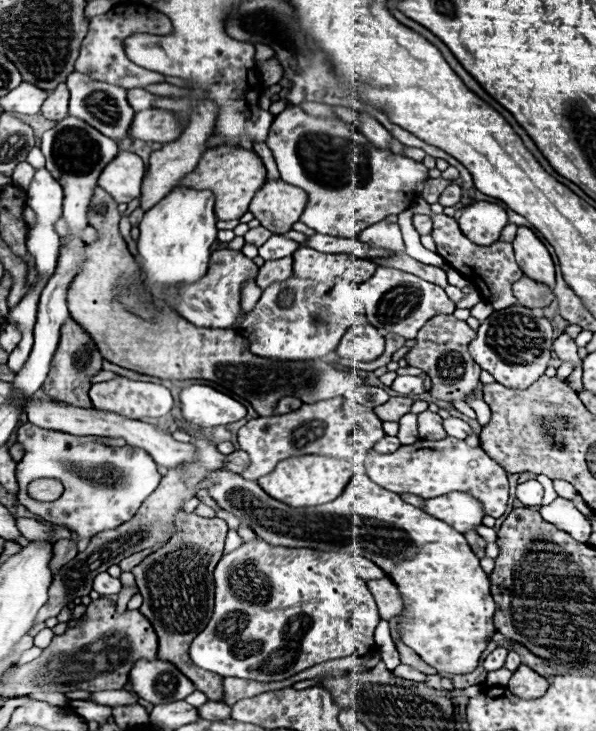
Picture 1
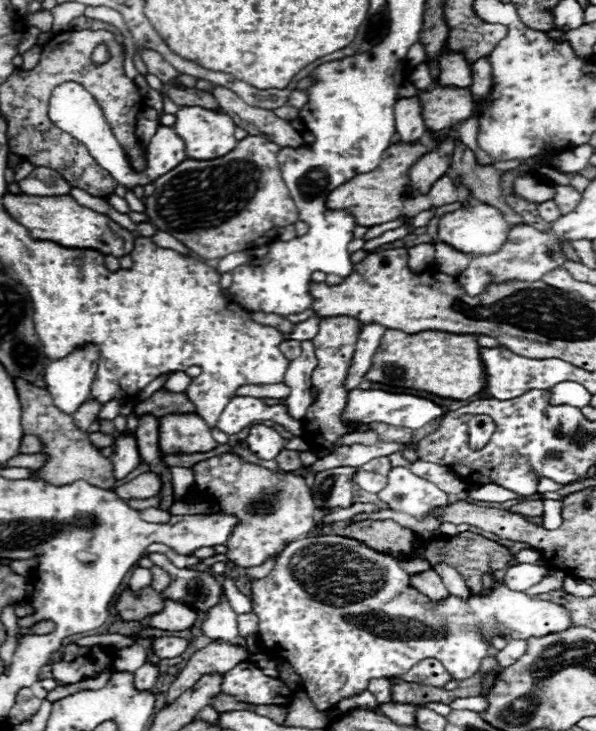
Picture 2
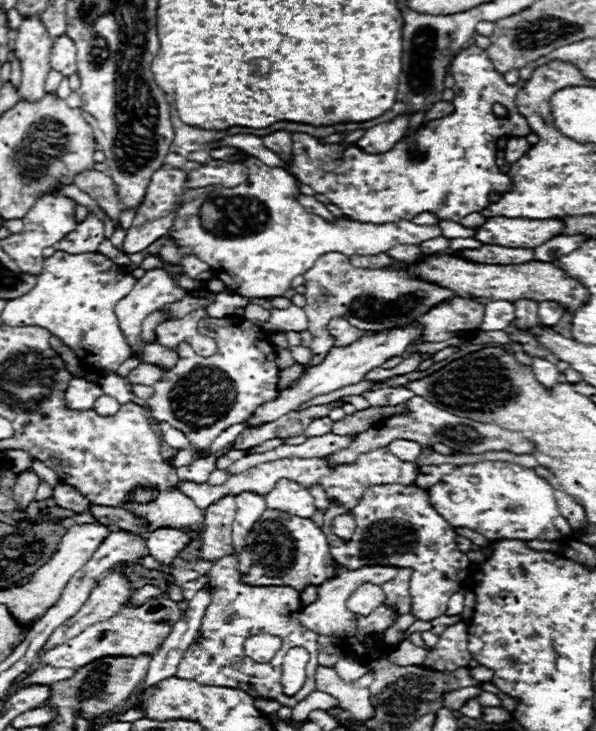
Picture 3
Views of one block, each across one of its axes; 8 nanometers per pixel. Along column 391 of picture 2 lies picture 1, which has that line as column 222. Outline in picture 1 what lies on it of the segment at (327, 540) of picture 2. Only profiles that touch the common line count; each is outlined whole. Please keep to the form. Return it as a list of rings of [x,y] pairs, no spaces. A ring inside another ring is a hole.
[[[254,538],[224,554],[214,568],[214,614],[190,646],[192,662],[222,678],[280,682],[328,660],[346,658],[356,652],[358,656],[368,654],[376,646],[374,628],[378,626],[380,616],[366,582],[352,570],[352,555],[270,546],[262,538]]]

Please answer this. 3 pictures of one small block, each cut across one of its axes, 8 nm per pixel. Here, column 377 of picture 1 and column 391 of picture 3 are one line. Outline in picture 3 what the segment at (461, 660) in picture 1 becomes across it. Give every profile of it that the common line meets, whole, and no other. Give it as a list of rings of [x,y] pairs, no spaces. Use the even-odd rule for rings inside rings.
[[[414,482],[408,486],[372,486],[364,492],[364,498],[350,512],[356,520],[356,532],[352,540],[344,542],[332,532],[332,520],[344,514],[344,506],[330,500],[324,512],[324,534],[330,542],[334,560],[348,570],[358,570],[362,566],[390,564],[400,568],[412,568],[410,596],[412,614],[418,620],[434,620],[446,614],[446,604],[454,592],[458,592],[470,572],[470,560],[456,546],[454,528],[436,512],[430,504],[430,492],[418,488]]]

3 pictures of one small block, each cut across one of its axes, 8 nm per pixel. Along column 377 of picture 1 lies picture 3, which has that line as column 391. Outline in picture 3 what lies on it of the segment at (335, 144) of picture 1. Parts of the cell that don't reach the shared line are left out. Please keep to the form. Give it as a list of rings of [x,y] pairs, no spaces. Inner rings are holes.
[[[468,46],[468,48],[464,48],[464,50],[460,50],[458,54],[456,54],[456,58],[452,60],[452,66],[450,66],[450,76],[454,78],[454,114],[450,114],[450,116],[444,116],[444,118],[438,118],[438,120],[430,120],[426,126],[420,126],[418,130],[414,130],[410,136],[406,136],[406,138],[402,138],[396,146],[392,146],[392,150],[388,150],[388,154],[364,154],[364,150],[360,150],[358,146],[356,146],[356,142],[344,142],[344,144],[324,144],[324,142],[320,142],[318,138],[314,138],[314,136],[310,136],[310,134],[304,134],[304,132],[292,132],[292,164],[284,164],[284,160],[278,156],[278,154],[274,154],[274,150],[268,150],[264,144],[262,144],[262,140],[258,138],[258,136],[252,136],[252,134],[234,134],[234,136],[226,136],[226,138],[222,138],[222,140],[218,140],[218,142],[212,142],[208,148],[222,148],[222,146],[230,146],[230,148],[240,148],[240,150],[244,150],[248,156],[256,156],[258,160],[262,160],[266,166],[278,166],[278,168],[286,168],[290,174],[294,174],[302,184],[308,184],[314,192],[320,192],[320,194],[324,194],[332,204],[336,204],[340,210],[342,210],[342,214],[346,214],[346,216],[350,216],[352,220],[356,220],[356,222],[368,222],[368,224],[384,224],[384,222],[398,222],[398,220],[412,220],[416,214],[420,214],[420,212],[430,212],[430,214],[436,214],[440,220],[452,220],[452,222],[458,222],[458,220],[454,220],[454,218],[464,218],[464,216],[468,216],[468,214],[472,214],[472,212],[480,212],[480,210],[484,210],[484,206],[488,206],[490,202],[488,202],[488,194],[490,194],[490,188],[492,188],[492,172],[496,172],[498,170],[498,166],[496,166],[496,140],[500,138],[500,136],[528,136],[530,134],[530,126],[526,124],[526,118],[518,112],[518,108],[516,108],[516,104],[514,104],[514,98],[516,98],[516,92],[522,88],[522,84],[526,82],[526,80],[522,80],[520,78],[520,82],[516,84],[516,86],[508,86],[506,82],[504,82],[504,76],[500,74],[500,72],[496,72],[494,68],[492,68],[492,62],[488,60],[488,56],[486,56],[486,50],[482,50],[482,48],[478,48],[478,46]],[[496,102],[500,102],[500,104],[504,104],[506,108],[508,108],[508,118],[496,118],[494,114],[492,114],[492,104],[496,104]]]

